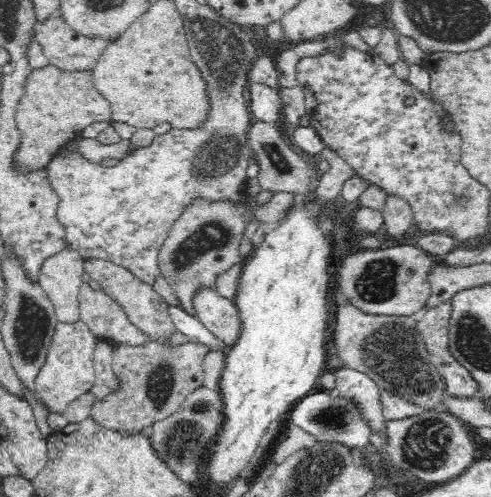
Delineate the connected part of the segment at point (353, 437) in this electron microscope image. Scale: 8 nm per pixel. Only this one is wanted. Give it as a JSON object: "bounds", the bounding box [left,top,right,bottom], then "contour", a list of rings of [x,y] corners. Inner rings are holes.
{"bounds":[287,390,373,460],"contour":[[[323,390],[310,393],[299,400],[290,411],[287,421],[303,428],[314,441],[341,443],[347,446],[347,449],[351,449],[351,452],[358,449],[359,452],[362,452],[364,458],[368,460],[373,459],[369,442],[372,430],[362,416],[361,408],[353,399],[342,395],[334,398],[329,395],[329,391]]]}

